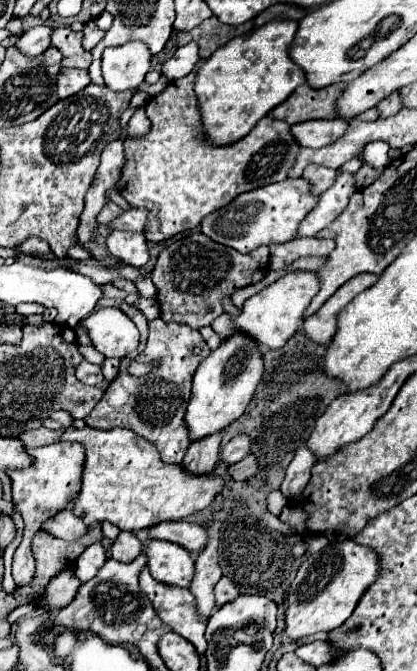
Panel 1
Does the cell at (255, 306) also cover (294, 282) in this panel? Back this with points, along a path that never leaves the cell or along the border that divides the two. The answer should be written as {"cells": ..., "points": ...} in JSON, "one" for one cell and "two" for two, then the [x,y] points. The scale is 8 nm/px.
{"cells":"one","points":[[280,293]]}

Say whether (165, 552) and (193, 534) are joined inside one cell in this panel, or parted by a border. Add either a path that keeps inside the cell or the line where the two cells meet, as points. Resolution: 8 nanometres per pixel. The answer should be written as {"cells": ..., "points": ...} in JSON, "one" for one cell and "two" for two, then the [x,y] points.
{"cells":"two","points":[[150,539],[159,539],[162,541],[169,541],[170,543],[177,543],[179,546],[185,547],[195,557]]}

